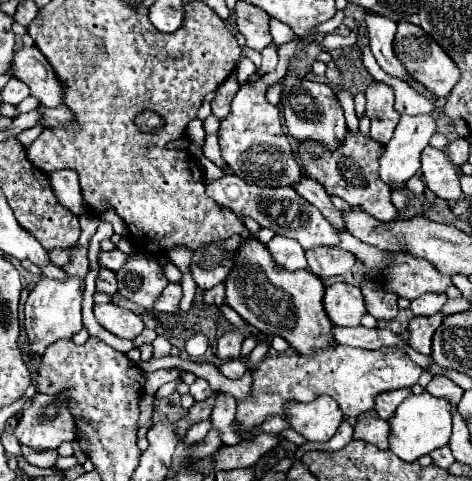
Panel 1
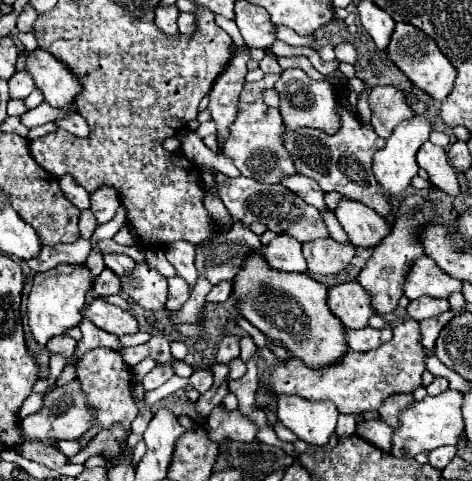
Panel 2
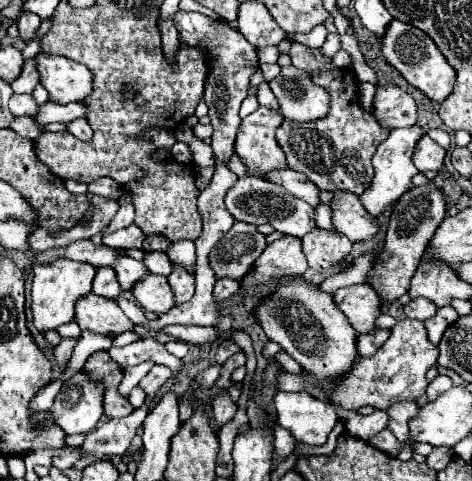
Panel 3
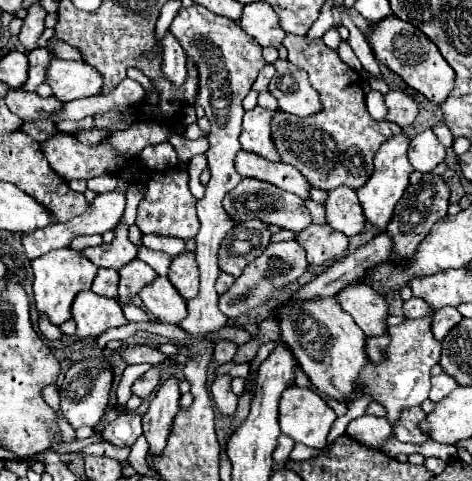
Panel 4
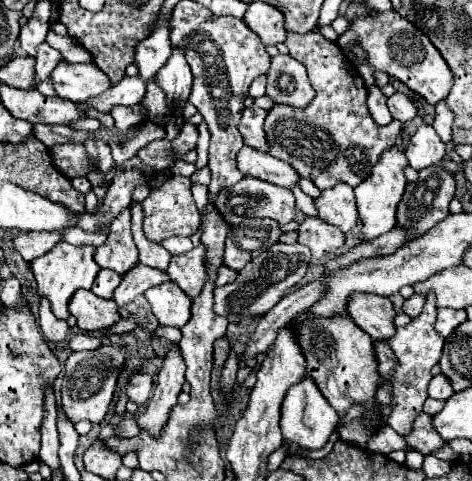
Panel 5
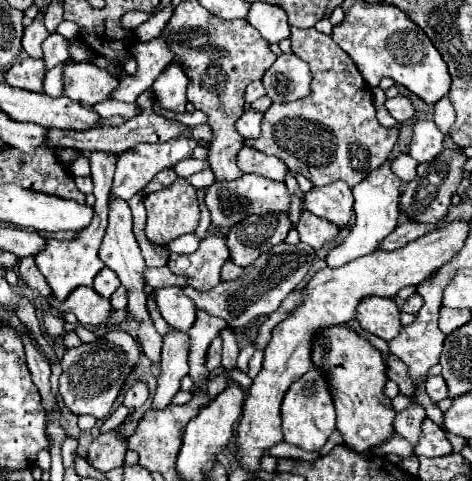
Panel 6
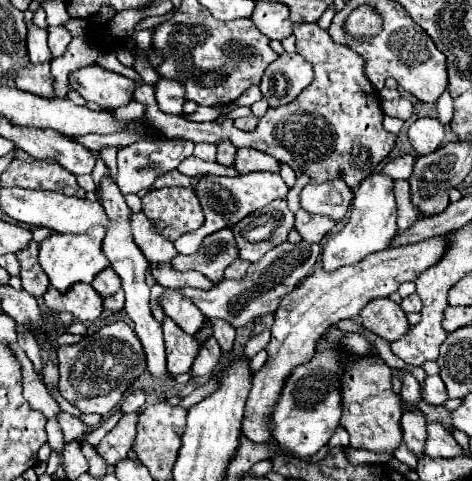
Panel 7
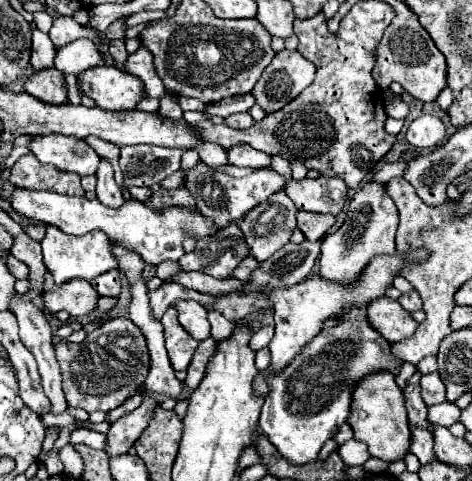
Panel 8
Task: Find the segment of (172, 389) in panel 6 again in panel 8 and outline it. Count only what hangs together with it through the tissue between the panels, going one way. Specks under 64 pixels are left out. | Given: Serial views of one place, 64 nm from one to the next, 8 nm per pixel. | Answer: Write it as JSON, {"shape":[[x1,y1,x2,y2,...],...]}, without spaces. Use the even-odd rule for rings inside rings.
{"shape":[[170,306,166,310,166,314,162,316,160,322,164,326,166,350,168,350,168,356,170,356,174,370,186,370,190,360,192,360,192,352,196,350,198,340,188,336,188,332,182,328,182,324,178,322,174,306]]}

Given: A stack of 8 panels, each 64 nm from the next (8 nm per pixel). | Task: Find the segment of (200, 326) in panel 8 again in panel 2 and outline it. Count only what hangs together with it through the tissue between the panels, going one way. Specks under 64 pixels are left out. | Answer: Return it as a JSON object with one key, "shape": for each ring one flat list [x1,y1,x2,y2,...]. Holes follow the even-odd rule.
{"shape":[[138,264,136,272,122,278,122,290,136,304,146,310,164,310,168,300,168,284,162,274,158,274,148,264]]}

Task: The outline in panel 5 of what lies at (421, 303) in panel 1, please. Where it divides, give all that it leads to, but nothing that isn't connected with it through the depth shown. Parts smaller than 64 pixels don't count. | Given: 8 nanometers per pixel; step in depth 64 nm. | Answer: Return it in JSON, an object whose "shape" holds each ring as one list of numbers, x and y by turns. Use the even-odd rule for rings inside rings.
{"shape":[[412,294,406,302,404,302,404,306,402,306,402,310,410,316,410,318,416,318,420,312,422,312,422,306,424,306,424,296,422,294]]}

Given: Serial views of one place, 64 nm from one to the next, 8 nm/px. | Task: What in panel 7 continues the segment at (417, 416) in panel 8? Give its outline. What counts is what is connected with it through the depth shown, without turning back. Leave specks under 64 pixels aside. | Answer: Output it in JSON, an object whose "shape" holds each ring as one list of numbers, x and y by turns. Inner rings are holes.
{"shape":[[398,370,398,374,402,376,402,400,406,402,406,410,418,410,418,404,422,400,420,396,420,382,408,372,408,370]]}

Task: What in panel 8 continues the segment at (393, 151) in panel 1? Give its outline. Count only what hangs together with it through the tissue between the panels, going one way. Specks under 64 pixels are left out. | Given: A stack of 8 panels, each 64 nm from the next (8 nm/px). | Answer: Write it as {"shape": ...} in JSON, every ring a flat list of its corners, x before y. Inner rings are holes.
{"shape":[[366,182,350,200,344,224,322,242,318,274,324,280,348,286,360,278,360,272,366,270,368,262,374,256,392,256,396,252,396,230,398,230,398,212,392,198,386,194,386,188,374,182]]}

